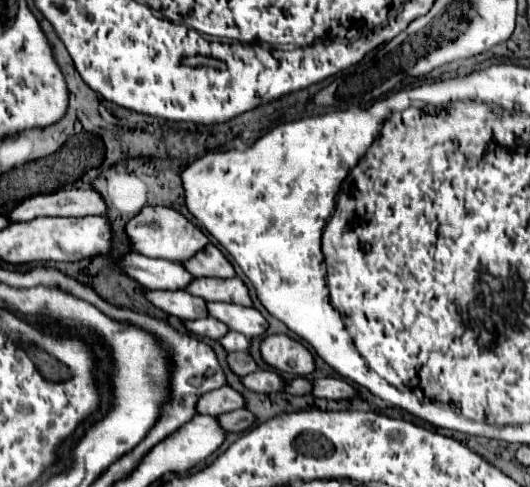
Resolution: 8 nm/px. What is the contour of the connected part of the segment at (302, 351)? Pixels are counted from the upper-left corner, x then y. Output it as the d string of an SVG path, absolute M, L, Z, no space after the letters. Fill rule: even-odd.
M268 335L260 345L262 357L272 367L286 375L308 377L316 371L312 353L296 339L288 335Z

